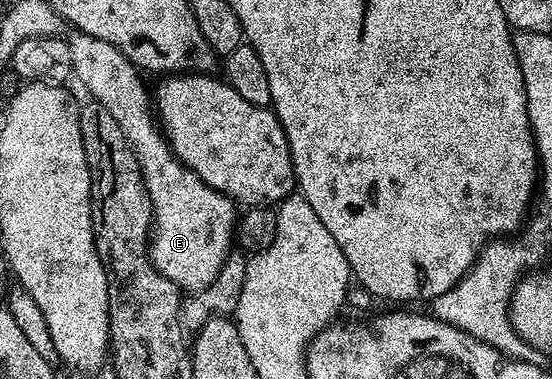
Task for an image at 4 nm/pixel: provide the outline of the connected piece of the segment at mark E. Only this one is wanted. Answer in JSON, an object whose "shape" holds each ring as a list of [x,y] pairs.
{"shape":[[[79,31],[72,35],[67,40],[73,63],[72,75],[93,95],[90,97],[96,103],[111,110],[123,134],[127,134],[127,142],[141,166],[153,207],[149,256],[154,266],[186,293],[211,286],[219,270],[223,270],[225,257],[234,247],[235,233],[239,228],[238,205],[230,196],[207,186],[199,174],[177,159],[155,119],[150,89],[148,92],[144,82],[137,77],[137,65],[132,64],[111,42],[91,38]]]}

